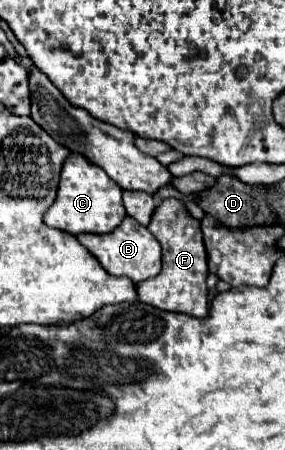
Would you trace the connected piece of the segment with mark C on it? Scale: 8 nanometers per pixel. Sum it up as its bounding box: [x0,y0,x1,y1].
[44,154,124,234]

